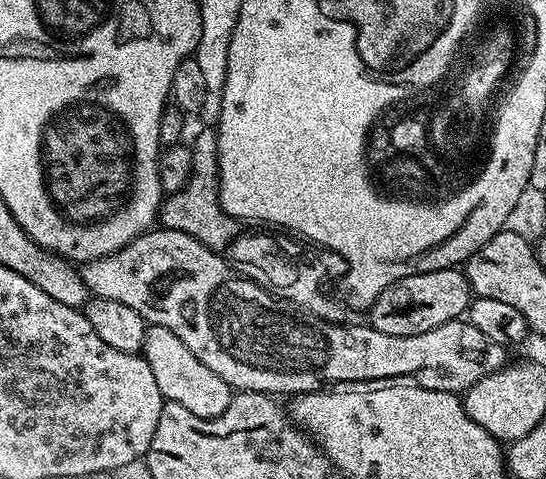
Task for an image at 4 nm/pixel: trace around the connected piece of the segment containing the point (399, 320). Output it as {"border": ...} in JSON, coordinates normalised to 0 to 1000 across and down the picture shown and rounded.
{"border":[[[842,562],[755,572],[694,610],[672,649],[672,672],[694,693],[709,693],[709,701],[767,701],[804,685],[804,676],[839,670],[857,649],[861,628],[859,589]]]}

